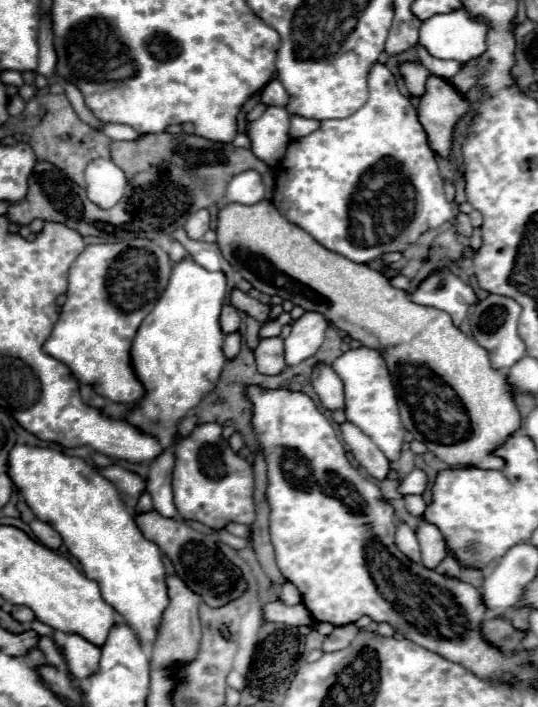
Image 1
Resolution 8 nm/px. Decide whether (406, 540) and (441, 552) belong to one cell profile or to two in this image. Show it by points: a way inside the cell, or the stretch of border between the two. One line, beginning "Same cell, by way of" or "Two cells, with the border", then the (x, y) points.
Two cells, with the border (414, 528), (417, 535), (417, 540), (420, 544), (420, 551), (422, 556), (422, 560), (420, 562)

